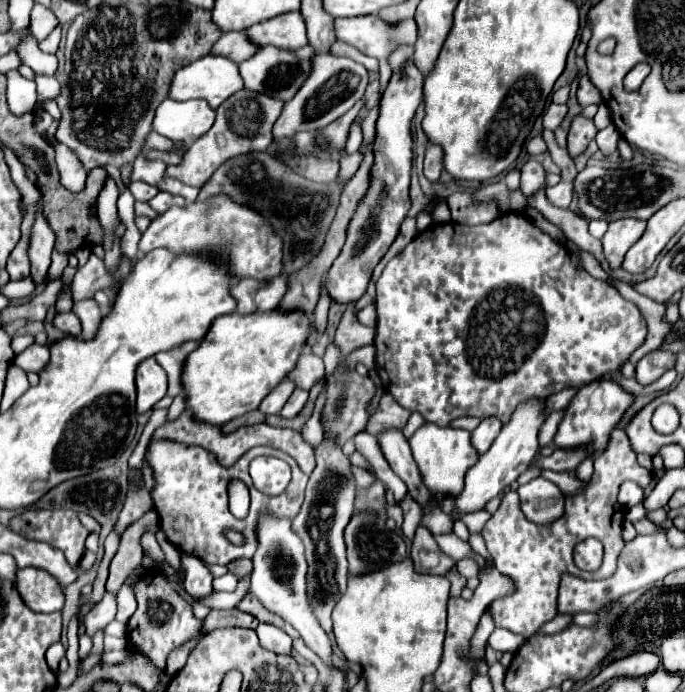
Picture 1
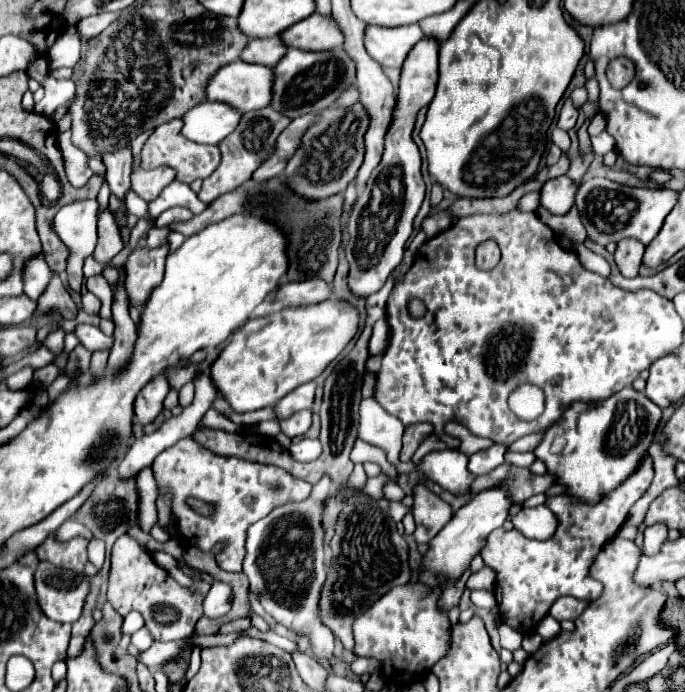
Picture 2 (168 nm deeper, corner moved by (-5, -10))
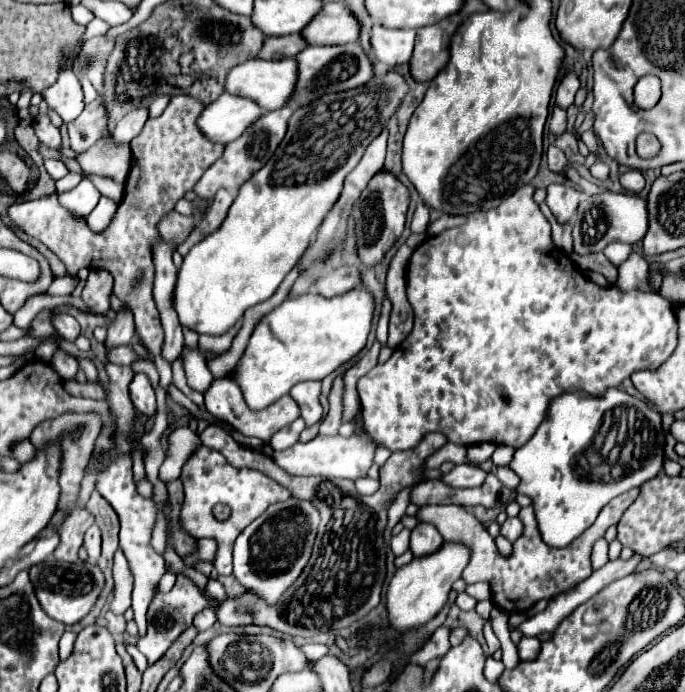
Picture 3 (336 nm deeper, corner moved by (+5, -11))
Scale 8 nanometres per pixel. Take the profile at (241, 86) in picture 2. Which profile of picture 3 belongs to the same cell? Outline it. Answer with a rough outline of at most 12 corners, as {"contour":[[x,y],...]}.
{"contour":[[252,58],[232,68],[230,94],[284,108],[298,82],[296,58]]}

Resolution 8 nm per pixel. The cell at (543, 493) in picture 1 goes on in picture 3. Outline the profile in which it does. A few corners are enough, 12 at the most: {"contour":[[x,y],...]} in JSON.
{"contour":[[508,518],[500,526],[500,534],[514,542],[520,538],[520,518]]}

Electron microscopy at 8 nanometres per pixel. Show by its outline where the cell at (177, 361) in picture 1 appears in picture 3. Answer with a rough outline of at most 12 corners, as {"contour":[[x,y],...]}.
{"contour":[[236,322],[224,336],[200,336],[204,350],[222,354],[230,348],[242,322]]}

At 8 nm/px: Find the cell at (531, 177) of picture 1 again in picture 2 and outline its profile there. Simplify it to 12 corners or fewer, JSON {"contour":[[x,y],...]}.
{"contour":[[568,177],[548,179],[540,205],[564,215],[574,203],[576,185]]}

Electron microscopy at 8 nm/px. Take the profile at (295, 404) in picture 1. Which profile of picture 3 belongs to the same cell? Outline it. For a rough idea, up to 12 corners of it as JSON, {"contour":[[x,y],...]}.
{"contour":[[304,420],[276,432],[270,446],[274,450],[292,448],[300,440]]}

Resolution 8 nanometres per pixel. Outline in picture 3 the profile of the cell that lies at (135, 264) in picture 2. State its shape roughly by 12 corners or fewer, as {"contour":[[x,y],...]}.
{"contour":[[122,312],[108,328],[104,346],[128,346],[134,336],[132,312]]}

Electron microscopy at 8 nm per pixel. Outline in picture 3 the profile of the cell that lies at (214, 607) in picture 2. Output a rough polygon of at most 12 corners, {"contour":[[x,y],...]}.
{"contour":[[212,608],[198,614],[192,624],[198,632],[216,622]]}

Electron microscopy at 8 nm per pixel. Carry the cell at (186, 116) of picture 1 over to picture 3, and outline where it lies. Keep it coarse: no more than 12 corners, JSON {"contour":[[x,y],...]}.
{"contour":[[222,94],[198,126],[228,144],[266,110],[252,98]]}

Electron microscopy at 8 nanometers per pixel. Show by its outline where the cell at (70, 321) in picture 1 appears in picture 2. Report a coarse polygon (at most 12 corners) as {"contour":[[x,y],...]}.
{"contour":[[76,325],[74,335],[88,351],[110,349],[112,337],[94,325]]}

